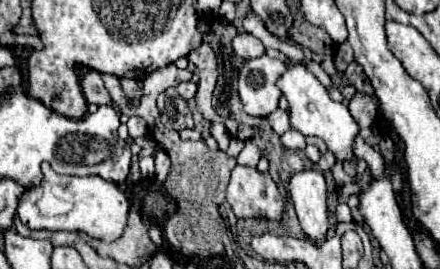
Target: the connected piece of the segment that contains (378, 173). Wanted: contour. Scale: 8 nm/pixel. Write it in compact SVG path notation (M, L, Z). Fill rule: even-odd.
M361 136L355 138L355 156L357 154L359 154L359 158L363 158L367 162L373 178L385 178L385 160L383 160L383 156L377 150L373 150L371 146L367 146Z

